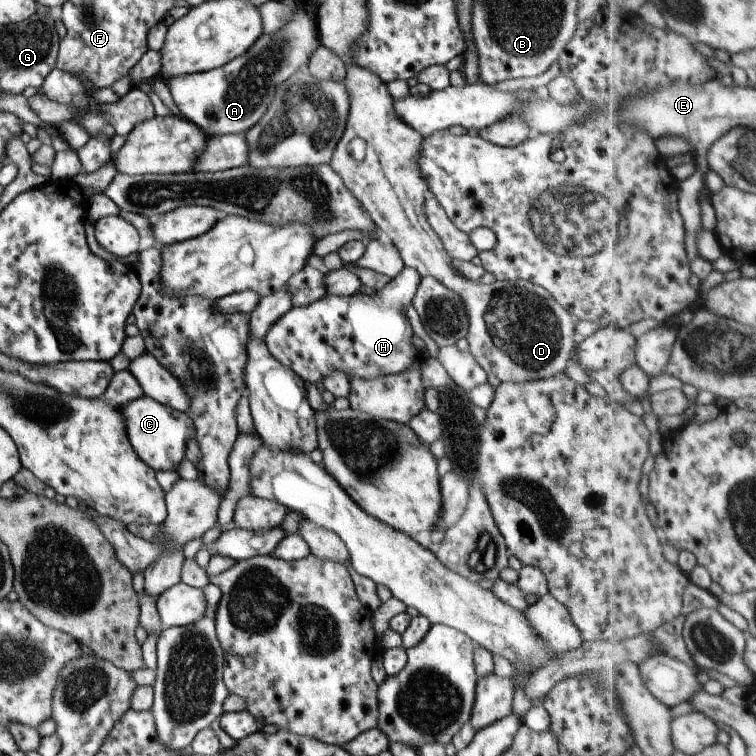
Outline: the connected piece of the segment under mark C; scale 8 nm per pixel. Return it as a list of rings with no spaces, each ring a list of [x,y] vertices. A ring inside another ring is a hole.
[[[144,395],[120,408],[120,414],[126,422],[128,442],[144,464],[158,472],[178,470],[180,463],[186,458],[186,444],[196,438],[196,428],[188,413],[178,412]]]

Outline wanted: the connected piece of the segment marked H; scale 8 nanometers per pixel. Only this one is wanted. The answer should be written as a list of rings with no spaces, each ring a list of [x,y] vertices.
[[[405,266],[404,270],[394,279],[391,279],[384,288],[376,289],[372,296],[360,292],[354,296],[324,295],[322,300],[317,300],[308,306],[293,306],[280,320],[276,320],[268,336],[264,338],[265,345],[286,368],[293,370],[303,381],[318,384],[324,376],[338,370],[349,377],[356,376],[360,379],[375,379],[378,376],[398,374],[408,370],[419,357],[419,352],[412,343],[414,330],[406,316],[406,308],[411,304],[413,296],[420,286],[422,276],[417,270]]]

